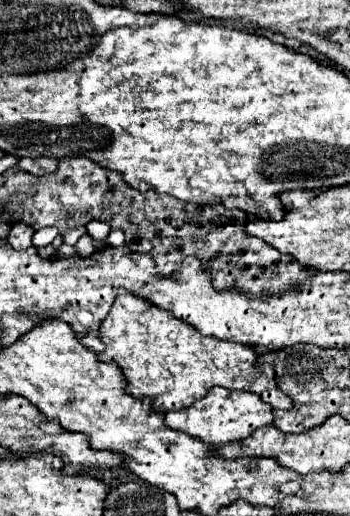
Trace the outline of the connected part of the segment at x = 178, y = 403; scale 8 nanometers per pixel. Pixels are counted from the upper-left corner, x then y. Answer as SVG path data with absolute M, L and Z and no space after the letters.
M118 289L116 301L98 333L100 341L106 345L106 349L98 355L98 361L114 361L124 373L126 391L136 399L150 397L156 411L166 413L192 405L214 385L230 391L246 389L262 395L262 401L276 409L290 409L292 405L290 397L276 387L272 365L254 369L256 351L252 347L216 337L204 337L192 325L186 325L172 313L134 297L126 289Z

